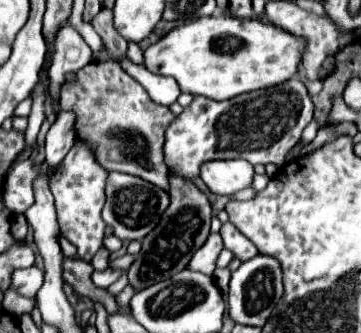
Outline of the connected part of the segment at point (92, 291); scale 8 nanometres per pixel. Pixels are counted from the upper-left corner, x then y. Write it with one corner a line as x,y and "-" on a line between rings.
75,258
63,260
63,280
69,282
75,288
75,292
79,292
81,296
89,296
93,300
99,300
109,314
115,314
119,310
115,298
109,296
103,288
97,288
91,282
91,274
93,274
91,264
87,264
83,260
75,260

